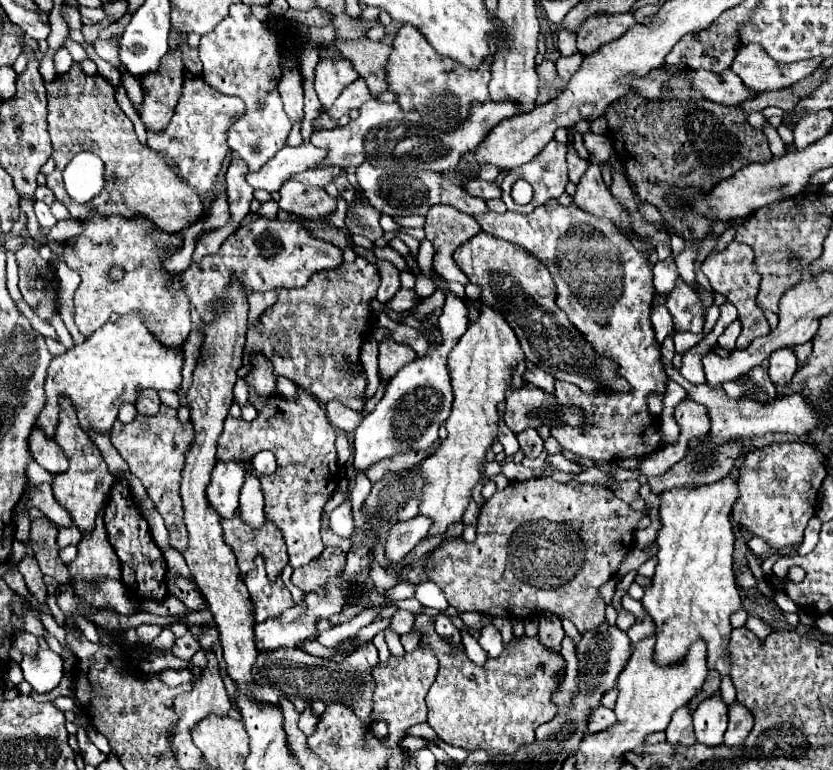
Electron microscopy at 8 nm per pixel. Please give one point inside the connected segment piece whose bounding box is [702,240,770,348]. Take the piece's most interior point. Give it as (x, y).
(732, 272)

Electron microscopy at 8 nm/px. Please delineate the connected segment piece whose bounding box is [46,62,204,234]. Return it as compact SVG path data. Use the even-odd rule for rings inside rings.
M74 62L74 66L66 74L56 76L52 82L46 84L46 92L48 92L48 128L54 146L52 160L56 162L56 170L46 176L48 178L46 186L54 192L56 200L70 210L72 218L86 220L92 208L104 216L140 214L150 218L158 230L176 234L184 232L194 220L198 220L204 214L200 196L176 176L176 172L162 156L156 156L156 152L138 142L130 118L120 110L118 102L114 100L114 88L100 74L90 78L88 74L82 74L80 64ZM82 150L94 152L104 160L106 166L104 192L108 202L78 204L66 194L62 170Z

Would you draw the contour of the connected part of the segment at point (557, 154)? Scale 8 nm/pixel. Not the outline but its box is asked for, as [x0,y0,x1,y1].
[502,140,568,214]

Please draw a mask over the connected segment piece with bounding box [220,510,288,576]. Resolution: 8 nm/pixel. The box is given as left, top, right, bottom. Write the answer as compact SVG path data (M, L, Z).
M236 510L232 518L222 518L220 524L224 530L226 544L236 554L240 574L254 568L252 560L258 554L264 556L268 576L280 574L282 568L288 564L284 536L280 534L280 528L272 520L266 518L260 528L252 528L240 518L240 510Z

